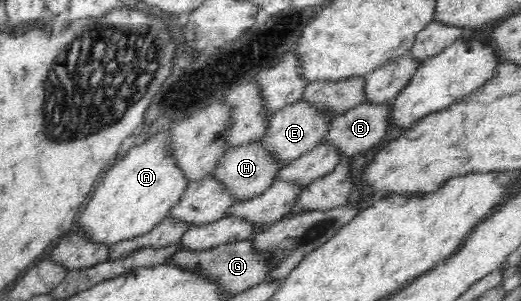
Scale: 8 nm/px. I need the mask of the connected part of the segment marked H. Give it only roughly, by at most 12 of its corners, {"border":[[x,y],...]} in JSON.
{"border":[[263,141],[231,146],[213,175],[236,200],[263,192],[286,165]]}

